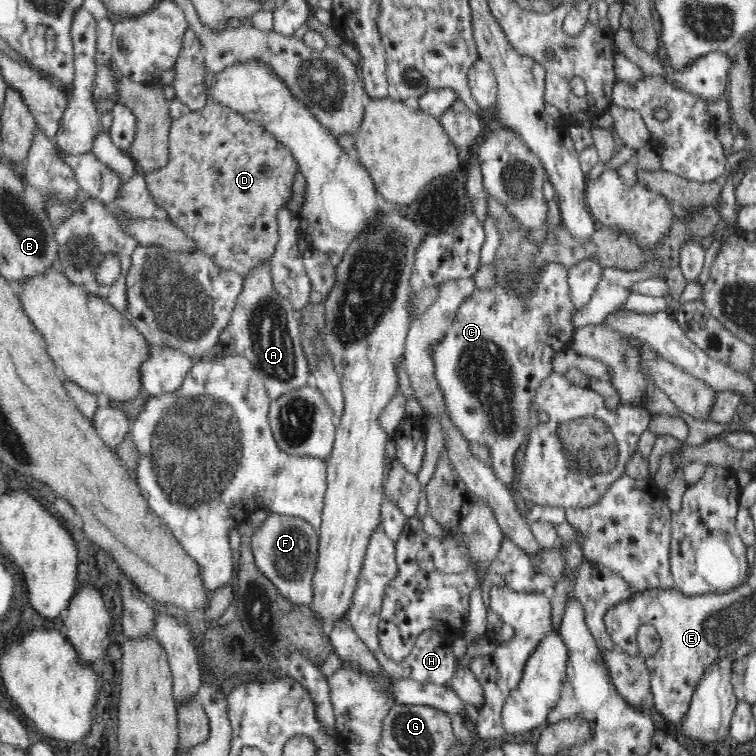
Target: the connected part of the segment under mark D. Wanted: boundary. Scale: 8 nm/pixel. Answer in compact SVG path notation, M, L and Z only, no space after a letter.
M212 93L207 94L200 109L171 122L168 149L168 164L154 172L143 173L147 194L156 202L157 208L164 210L170 221L195 239L198 247L220 268L233 270L244 277L252 268L269 262L279 240L276 213L292 196L294 176L299 172L292 150L259 121L224 105Z

